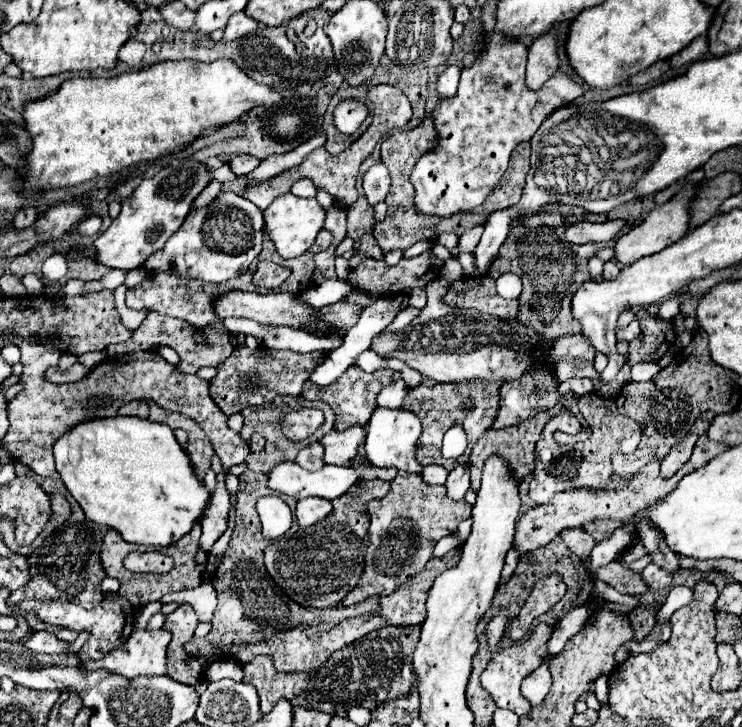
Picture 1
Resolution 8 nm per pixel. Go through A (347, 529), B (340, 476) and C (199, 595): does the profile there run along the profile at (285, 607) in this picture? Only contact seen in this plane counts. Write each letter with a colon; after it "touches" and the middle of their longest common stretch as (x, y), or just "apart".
A: touches (272, 577)
B: touches (270, 487)
C: touches (216, 593)

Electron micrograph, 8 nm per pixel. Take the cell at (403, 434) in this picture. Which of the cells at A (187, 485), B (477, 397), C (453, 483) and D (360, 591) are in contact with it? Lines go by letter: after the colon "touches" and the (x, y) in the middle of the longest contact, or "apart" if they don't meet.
A: apart
B: touches (420, 434)
C: apart
D: touches (409, 472)

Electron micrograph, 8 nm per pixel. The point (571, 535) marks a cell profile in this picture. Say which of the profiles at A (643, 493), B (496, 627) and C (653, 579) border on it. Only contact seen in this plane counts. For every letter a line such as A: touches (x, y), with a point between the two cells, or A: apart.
A: touches (568, 527)
B: apart
C: apart

